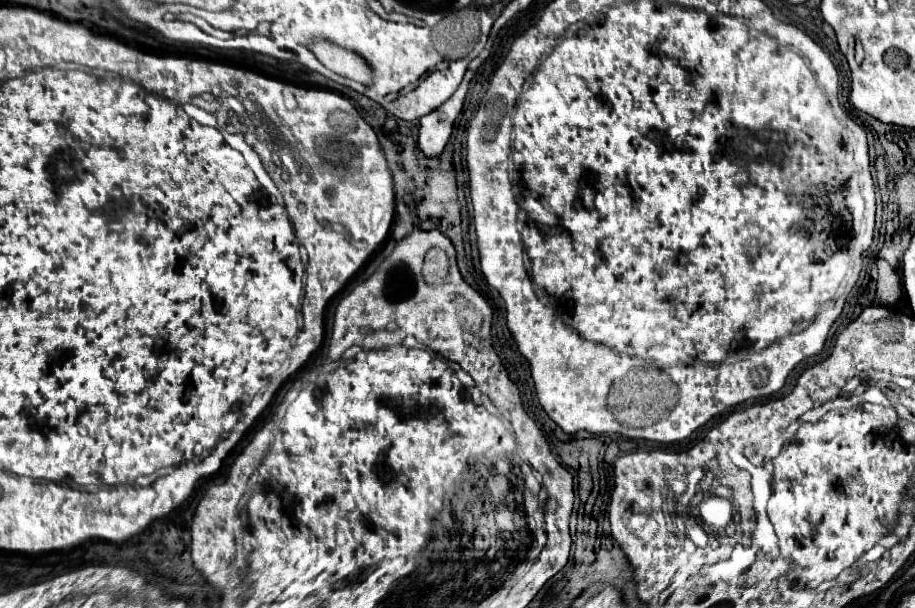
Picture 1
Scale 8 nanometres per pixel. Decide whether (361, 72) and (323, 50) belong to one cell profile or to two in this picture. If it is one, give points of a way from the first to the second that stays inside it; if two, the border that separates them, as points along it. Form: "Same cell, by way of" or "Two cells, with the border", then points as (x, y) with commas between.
Same cell, by way of (341, 61)

